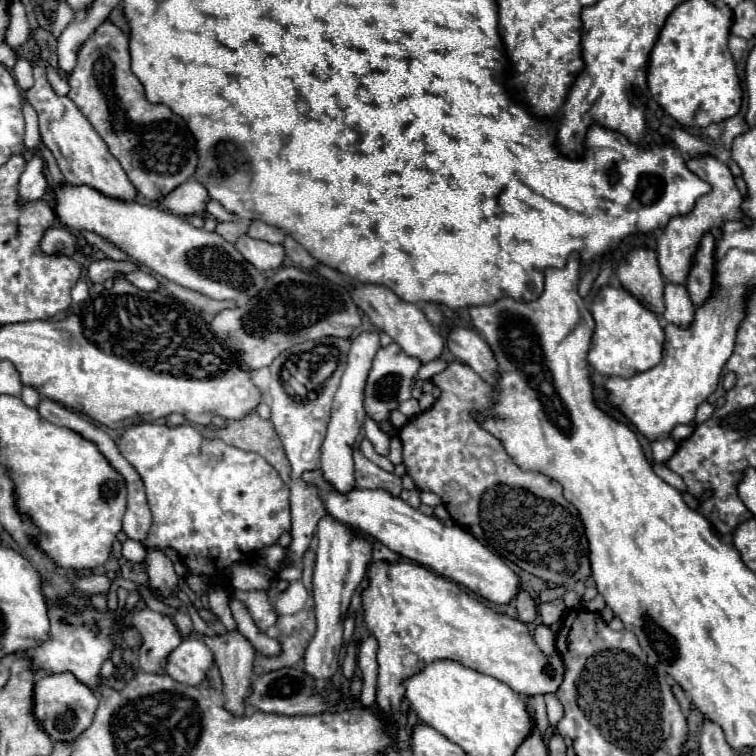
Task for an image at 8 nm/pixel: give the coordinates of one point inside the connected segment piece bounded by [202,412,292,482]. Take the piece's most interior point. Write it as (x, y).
(254, 434)

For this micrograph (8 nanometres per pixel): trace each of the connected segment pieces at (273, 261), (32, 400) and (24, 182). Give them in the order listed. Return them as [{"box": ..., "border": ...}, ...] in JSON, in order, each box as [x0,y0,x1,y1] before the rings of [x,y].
[{"box":[236,236,284,270],"border":[[[240,236],[236,240],[236,250],[258,270],[276,270],[282,266],[284,260],[284,248],[280,244],[270,244],[262,240],[254,240],[250,236]]]},{"box":[22,386,40,408],"border":[[[26,386],[26,388],[22,390],[22,400],[26,402],[26,406],[38,408],[38,404],[40,404],[40,394],[38,394],[32,386]]]},{"box":[20,154,48,200],"border":[[[34,154],[26,164],[24,174],[20,176],[20,198],[22,200],[40,200],[44,196],[44,188],[48,186],[44,174],[44,160]]]}]

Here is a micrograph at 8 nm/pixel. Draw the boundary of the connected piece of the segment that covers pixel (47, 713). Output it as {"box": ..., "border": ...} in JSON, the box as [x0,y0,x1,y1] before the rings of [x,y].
{"box":[32,674,98,742],"border":[[[54,674],[36,678],[32,702],[34,718],[52,738],[52,742],[74,742],[92,724],[98,706],[96,694],[88,686],[82,686],[72,674]]]}

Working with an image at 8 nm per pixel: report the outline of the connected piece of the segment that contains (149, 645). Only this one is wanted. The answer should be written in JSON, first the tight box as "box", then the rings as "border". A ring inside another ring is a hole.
{"box":[132,608,182,674],"border":[[[146,608],[132,616],[132,624],[138,626],[144,636],[142,650],[138,652],[140,670],[148,674],[166,674],[168,656],[182,642],[180,632],[170,616]]]}

